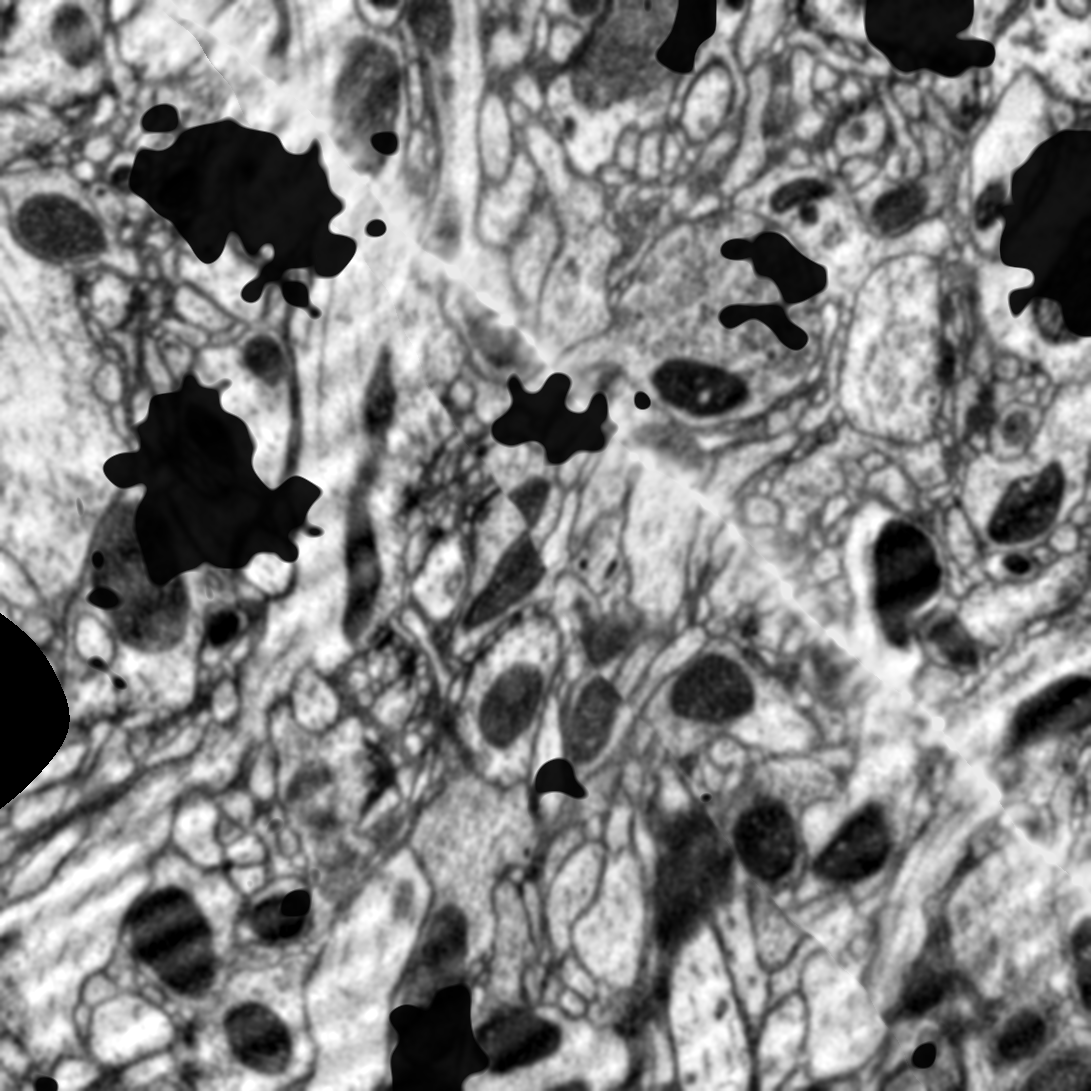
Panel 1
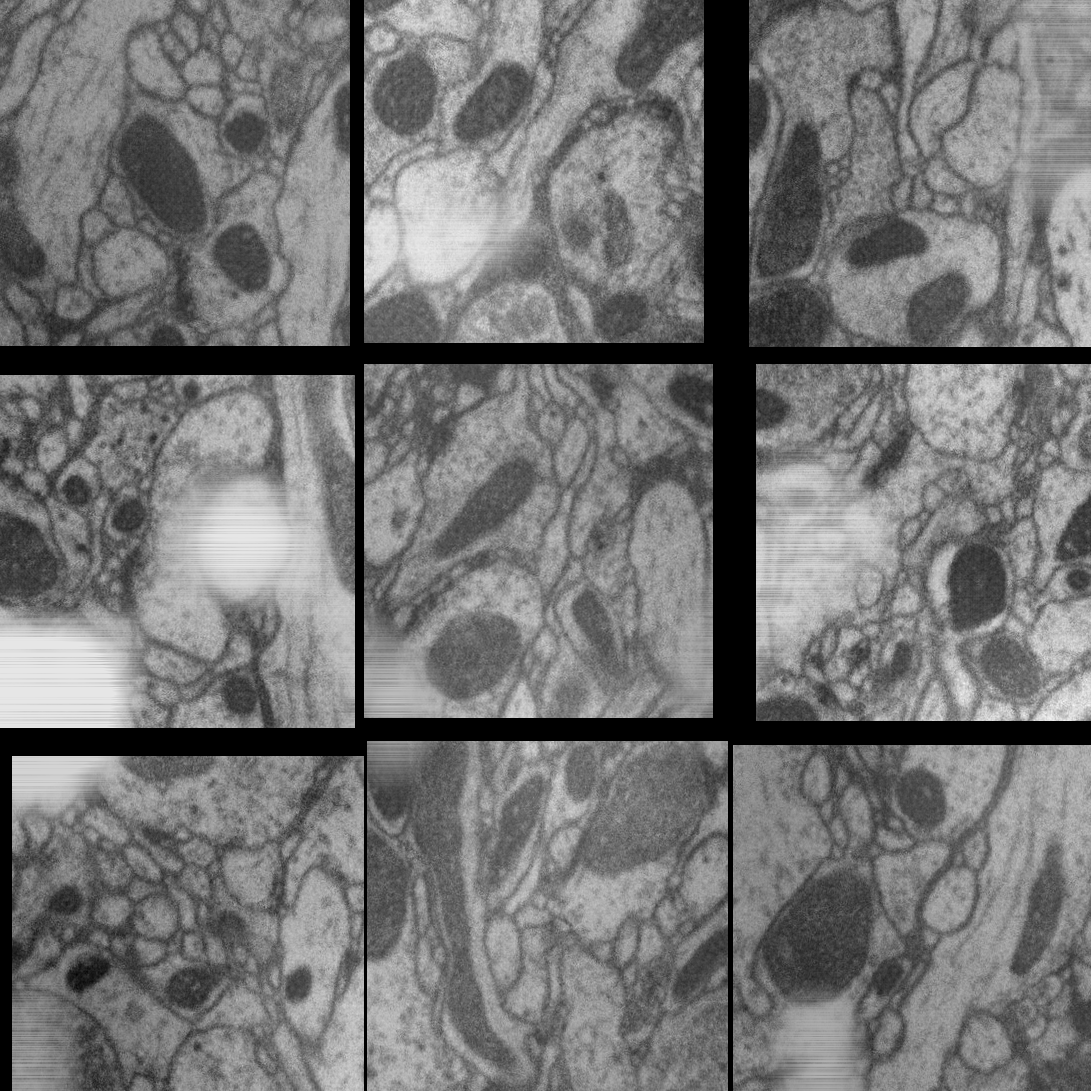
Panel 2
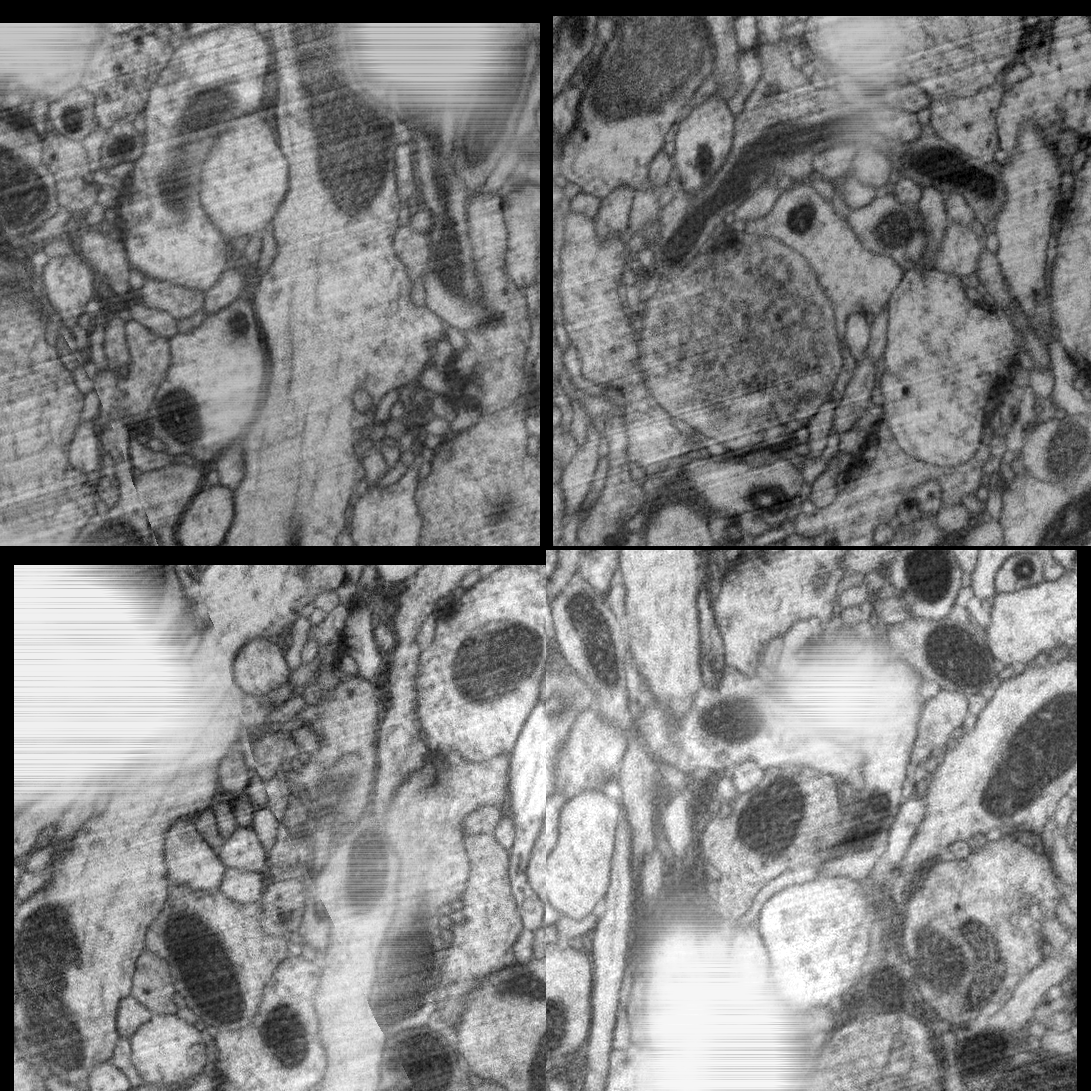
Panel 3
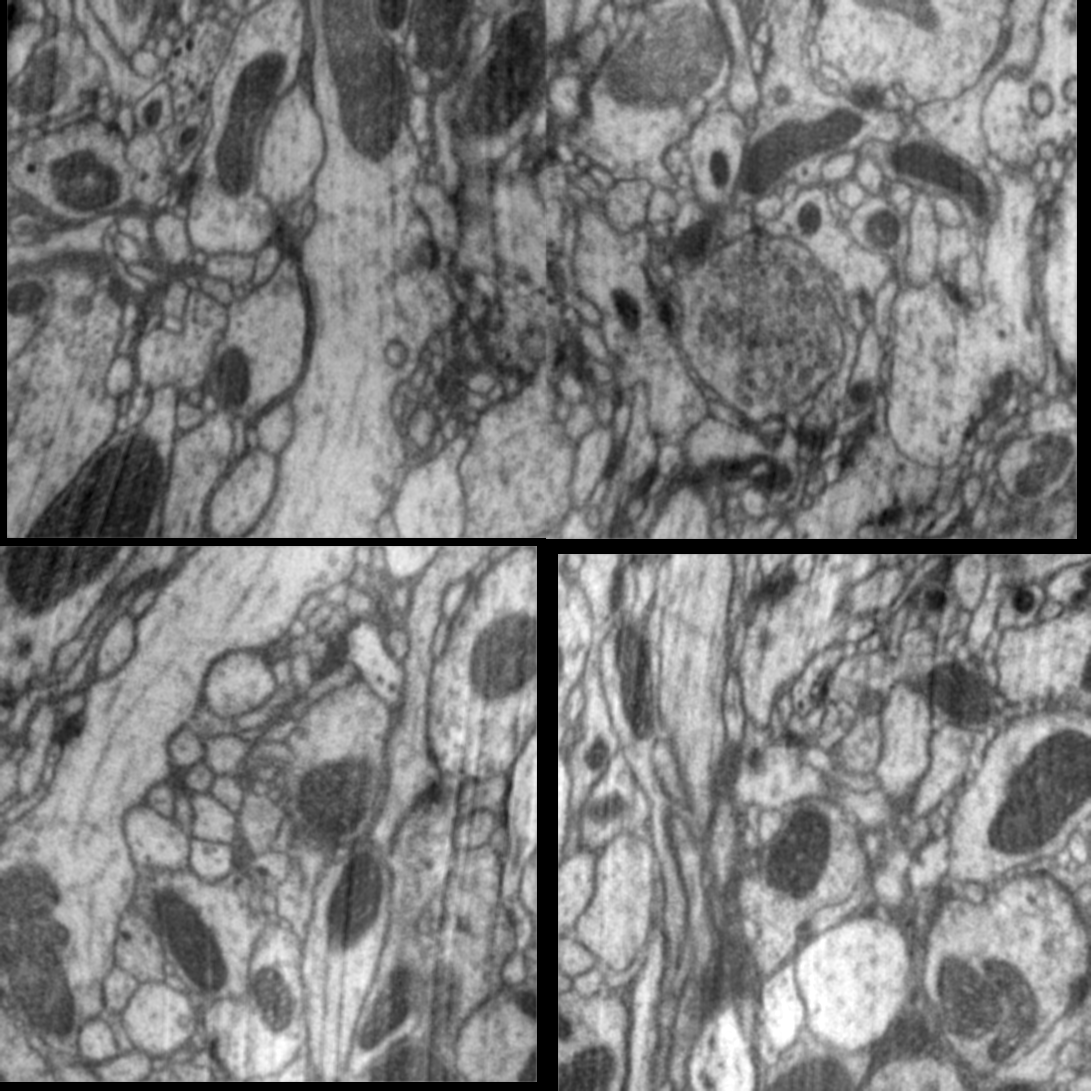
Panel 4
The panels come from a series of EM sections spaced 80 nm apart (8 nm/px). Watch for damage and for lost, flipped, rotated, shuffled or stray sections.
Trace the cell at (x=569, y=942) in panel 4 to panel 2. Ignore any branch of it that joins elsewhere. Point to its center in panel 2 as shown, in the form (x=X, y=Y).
(x=939, y=178)

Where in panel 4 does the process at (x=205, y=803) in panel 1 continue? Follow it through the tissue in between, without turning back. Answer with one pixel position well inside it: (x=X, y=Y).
(x=160, y=842)

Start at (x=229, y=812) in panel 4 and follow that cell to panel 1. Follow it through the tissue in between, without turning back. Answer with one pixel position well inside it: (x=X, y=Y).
(x=248, y=850)

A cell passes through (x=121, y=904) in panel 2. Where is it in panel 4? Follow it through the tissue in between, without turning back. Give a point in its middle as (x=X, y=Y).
(x=841, y=166)

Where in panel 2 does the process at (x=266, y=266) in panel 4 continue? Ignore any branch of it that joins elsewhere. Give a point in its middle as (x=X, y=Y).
(x=242, y=653)

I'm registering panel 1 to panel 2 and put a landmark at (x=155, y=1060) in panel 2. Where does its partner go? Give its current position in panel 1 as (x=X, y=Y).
(x=845, y=287)

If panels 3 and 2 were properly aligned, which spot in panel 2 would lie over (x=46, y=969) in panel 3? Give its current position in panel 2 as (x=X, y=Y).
(x=10, y=186)

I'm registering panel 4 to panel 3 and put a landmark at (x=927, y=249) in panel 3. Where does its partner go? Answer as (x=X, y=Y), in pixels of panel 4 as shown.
(x=919, y=247)

